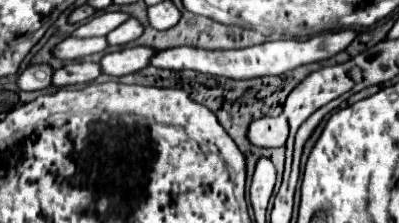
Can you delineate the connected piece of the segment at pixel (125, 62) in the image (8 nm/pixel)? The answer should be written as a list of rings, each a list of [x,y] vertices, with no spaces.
[[[128,47],[122,51],[114,51],[114,53],[106,53],[100,59],[100,69],[106,75],[128,75],[134,71],[140,71],[144,67],[148,67],[150,55],[154,55],[156,51],[150,51],[148,47]]]

